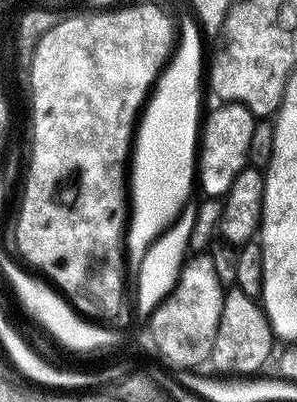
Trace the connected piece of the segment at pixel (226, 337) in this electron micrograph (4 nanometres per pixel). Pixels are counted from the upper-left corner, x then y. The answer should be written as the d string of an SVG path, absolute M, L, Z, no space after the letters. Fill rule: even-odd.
M232 285L225 290L222 313L218 317L218 333L214 333L214 345L210 356L210 367L221 376L255 376L263 372L264 366L273 358L274 336L268 314L253 296L242 293Z

